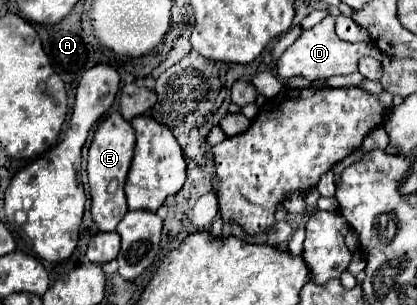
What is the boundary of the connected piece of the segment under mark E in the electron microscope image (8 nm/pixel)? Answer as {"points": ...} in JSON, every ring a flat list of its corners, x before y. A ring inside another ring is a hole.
{"points":[[112,112,106,120,102,120,94,132,92,144,88,148,88,186,92,196,92,218,98,224,102,232,114,230,118,222,128,212,128,206,124,204,124,184,126,174,130,170,134,154,134,128,130,122,126,122,120,112]]}

